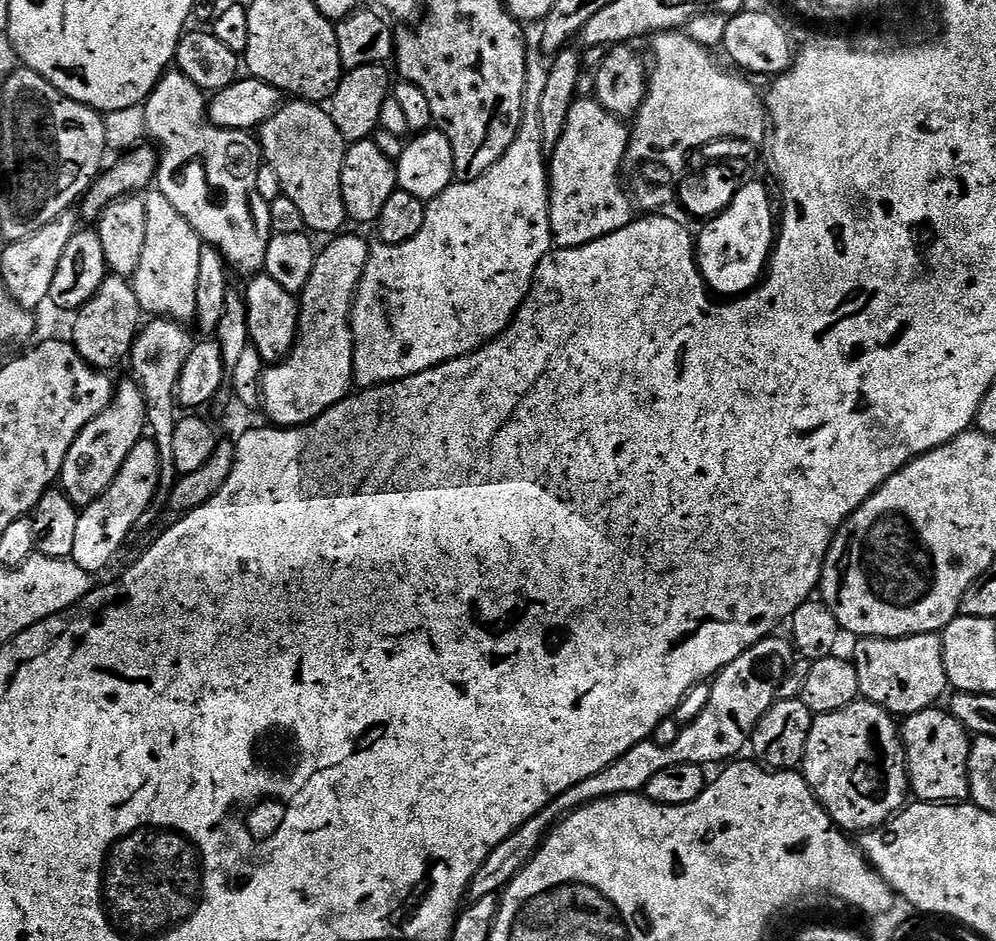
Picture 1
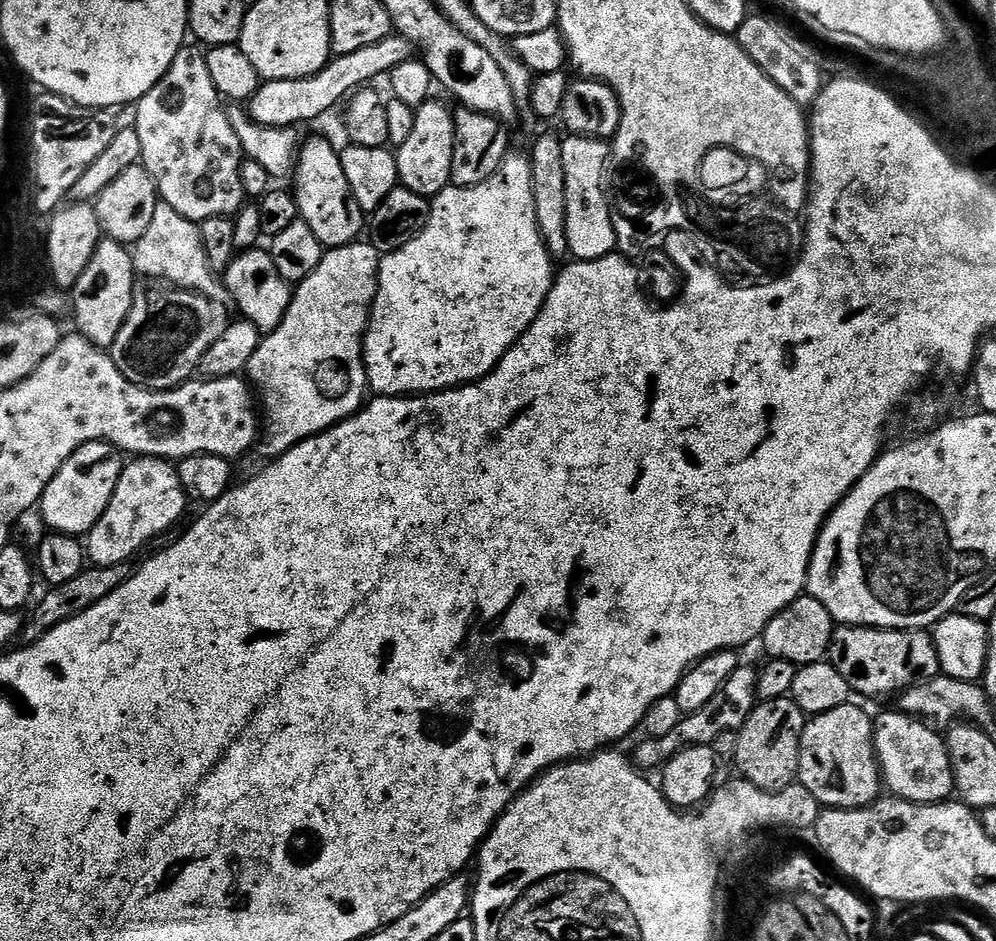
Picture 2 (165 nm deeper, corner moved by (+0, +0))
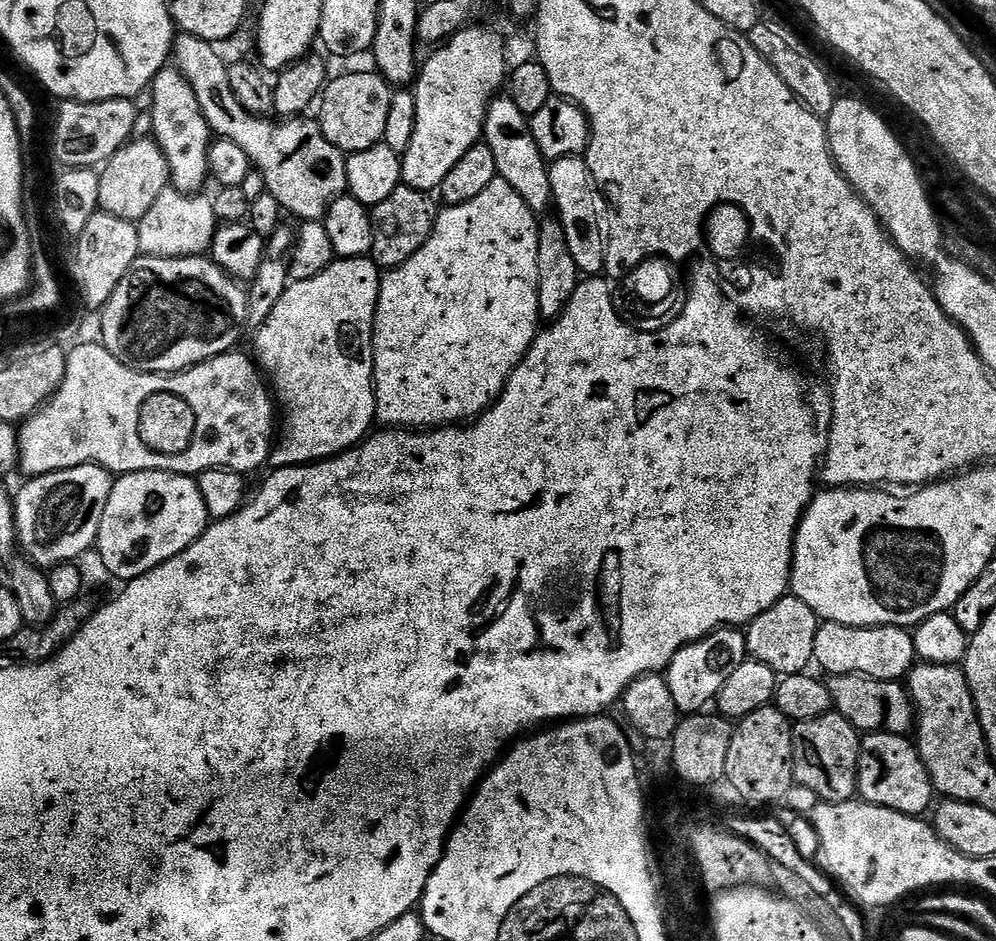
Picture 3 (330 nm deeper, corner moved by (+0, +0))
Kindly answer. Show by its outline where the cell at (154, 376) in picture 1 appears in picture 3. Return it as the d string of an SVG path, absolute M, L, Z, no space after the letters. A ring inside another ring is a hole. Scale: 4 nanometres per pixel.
M141 254L126 270L118 290L99 313L102 320L104 348L127 368L139 372L171 374L185 372L195 364L205 364L210 358L231 352L237 347L240 335L248 322L248 288L233 280L223 268L207 255L186 258L154 258Z

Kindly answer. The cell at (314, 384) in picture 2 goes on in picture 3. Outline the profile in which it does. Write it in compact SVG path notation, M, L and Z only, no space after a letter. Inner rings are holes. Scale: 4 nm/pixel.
M359 256L342 260L333 259L332 265L322 274L318 274L309 280L297 280L289 283L286 294L278 298L278 306L270 310L270 318L260 328L255 329L256 352L255 359L274 393L275 403L284 411L284 429L279 429L278 439L275 441L273 450L268 455L267 467L275 470L277 468L299 468L301 464L314 464L318 460L329 460L331 456L340 456L349 448L355 448L373 431L374 421L377 419L376 414L376 386L372 382L374 374L374 358L372 357L372 335L376 329L376 307L378 306L378 294L380 293L380 278L382 272L368 256Z

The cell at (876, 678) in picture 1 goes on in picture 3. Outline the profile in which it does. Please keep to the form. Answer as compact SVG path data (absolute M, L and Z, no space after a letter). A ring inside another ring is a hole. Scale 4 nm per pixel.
M821 623L818 638L814 638L814 660L825 668L828 676L869 676L875 680L903 681L917 663L914 635L907 628L882 624L878 628L848 628L845 624Z

